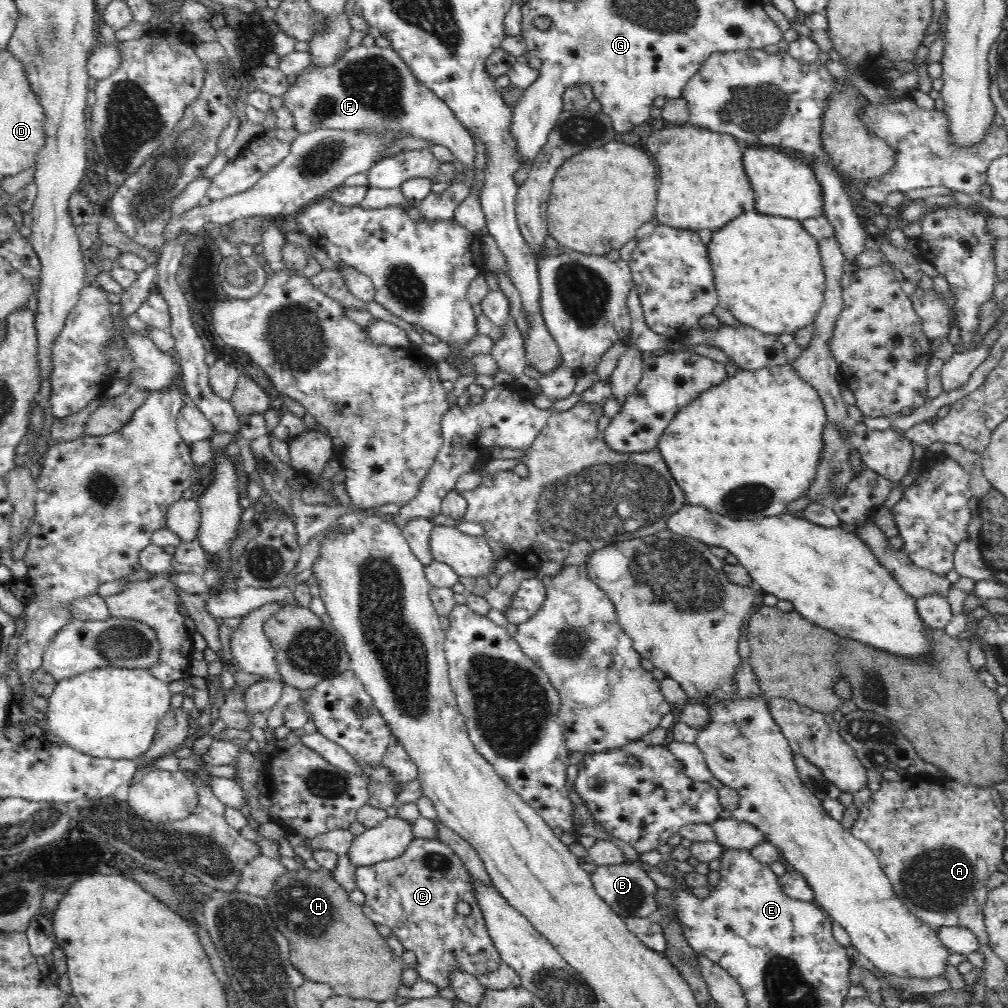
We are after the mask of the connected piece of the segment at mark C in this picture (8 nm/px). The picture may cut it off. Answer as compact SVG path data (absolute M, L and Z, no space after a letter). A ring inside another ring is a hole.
M415 838L408 845L404 854L401 854L398 858L382 861L378 864L370 864L370 866L358 866L355 870L355 879L358 890L361 890L364 893L364 897L366 897L364 904L362 904L365 915L370 920L374 921L376 925L384 924L384 926L391 928L392 933L400 939L404 949L414 952L417 959L418 973L420 973L420 977L424 978L424 980L434 983L434 985L441 990L448 986L452 986L452 976L454 976L456 972L464 972L476 978L488 990L502 991L506 988L518 988L518 986L521 986L520 976L512 967L508 967L508 964L502 961L498 950L494 947L487 929L487 924L485 923L484 915L476 900L476 883L474 883L469 870L466 868L465 862L453 851L452 847L442 842L439 838ZM460 900L466 900L466 902L472 905L472 913L469 916L460 916L460 914L456 913L454 906L456 906Z

